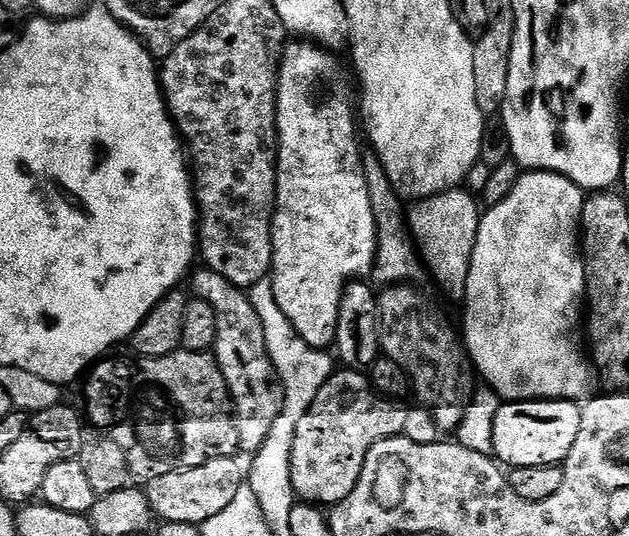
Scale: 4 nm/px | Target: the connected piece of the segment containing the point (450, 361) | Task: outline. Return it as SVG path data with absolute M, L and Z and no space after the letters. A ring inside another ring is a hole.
M399 283L385 286L377 294L377 331L378 344L385 356L396 359L400 367L410 377L413 396L418 396L418 401L428 408L434 409L434 421L442 429L457 430L466 414L466 405L462 396L466 393L466 365L468 369L468 357L464 352L463 342L460 340L460 333L446 322L446 317L421 293L414 289L413 284Z

